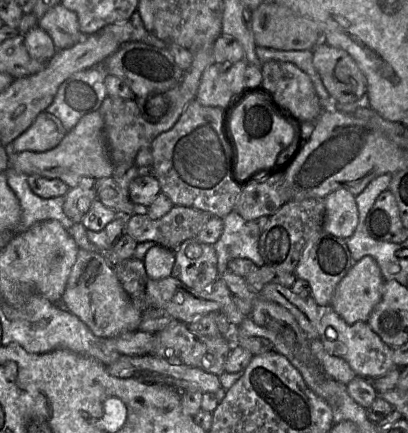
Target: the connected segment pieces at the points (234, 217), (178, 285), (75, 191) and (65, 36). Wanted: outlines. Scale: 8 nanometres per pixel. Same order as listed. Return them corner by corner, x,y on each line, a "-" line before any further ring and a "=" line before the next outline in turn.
234,210
222,221
222,234
212,245
217,257
218,277
227,270
228,263
236,258
249,259
261,268
264,263
258,252
259,236
251,235
247,221
=
171,276
160,280
147,279
144,285
149,308
163,309
172,317
173,321
186,325
199,317
215,311
224,313
228,321
235,327
240,325
245,317
249,317
244,316
238,310
233,301
234,295
232,295
226,284
220,279
217,279
203,290
191,289
=
84,177
66,193
63,211
74,223
80,223
96,199
96,179
=
61,4
50,8
38,20
37,26
49,34
57,50
73,47
84,35
77,14

